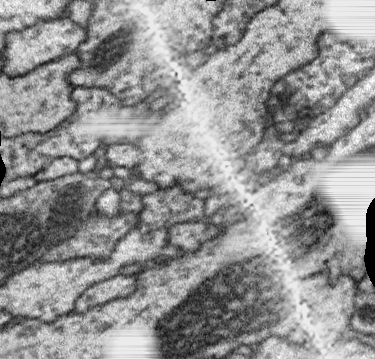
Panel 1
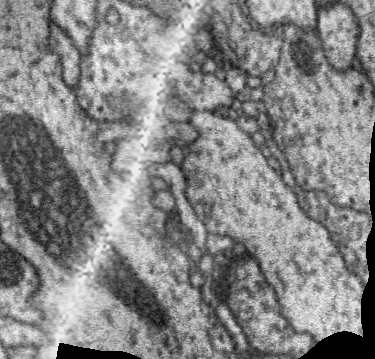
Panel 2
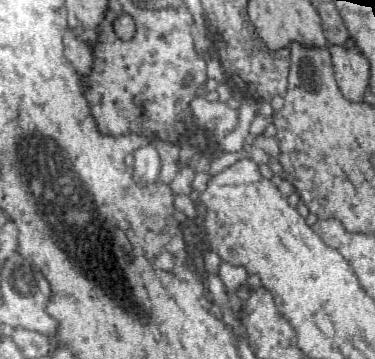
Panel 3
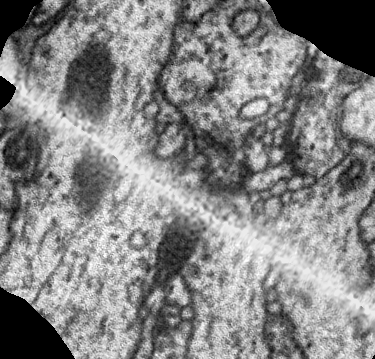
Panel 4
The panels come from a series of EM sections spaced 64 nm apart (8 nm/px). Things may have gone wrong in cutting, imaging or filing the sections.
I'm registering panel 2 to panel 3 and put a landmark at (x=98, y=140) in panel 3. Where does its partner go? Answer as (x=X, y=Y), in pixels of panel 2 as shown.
(x=80, y=126)

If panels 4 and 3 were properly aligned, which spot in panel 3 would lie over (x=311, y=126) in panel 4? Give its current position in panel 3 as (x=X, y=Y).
(x=241, y=56)

